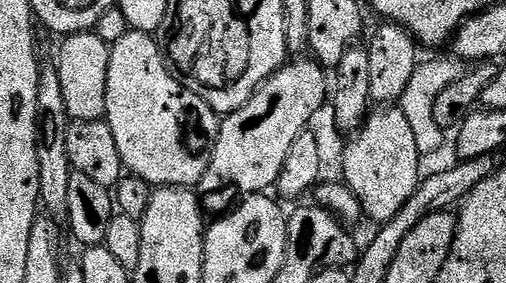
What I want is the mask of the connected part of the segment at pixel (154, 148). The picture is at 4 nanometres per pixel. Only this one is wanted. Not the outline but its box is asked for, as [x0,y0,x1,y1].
[104,30,220,188]

